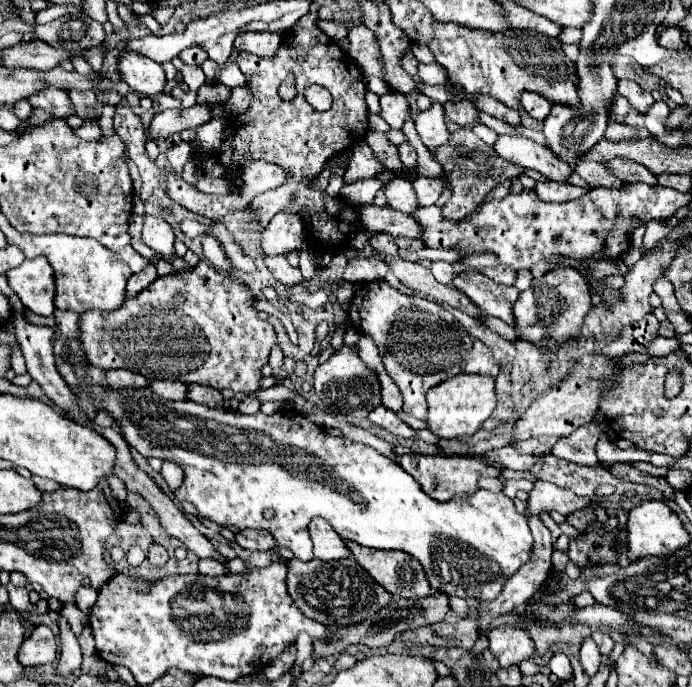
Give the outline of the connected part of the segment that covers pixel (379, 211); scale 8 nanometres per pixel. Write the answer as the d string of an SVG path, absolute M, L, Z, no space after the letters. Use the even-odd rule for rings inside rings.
M360 205L360 225L370 233L388 233L392 237L420 237L418 223L400 211L378 207L378 205Z

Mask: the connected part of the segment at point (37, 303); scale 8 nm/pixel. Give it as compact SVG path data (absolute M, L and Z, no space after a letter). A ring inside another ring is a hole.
M44 257L26 259L6 273L8 285L36 315L54 313L54 271Z

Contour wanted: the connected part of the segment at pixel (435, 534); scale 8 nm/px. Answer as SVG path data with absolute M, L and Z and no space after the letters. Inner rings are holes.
M96 387L94 395L96 395L98 409L112 413L112 417L118 421L120 433L124 435L124 439L128 441L130 447L134 447L144 457L158 457L158 459L164 459L164 461L174 461L174 463L178 463L184 469L182 489L178 489L174 493L178 501L194 503L194 507L196 507L200 517L210 519L210 521L214 521L218 525L234 525L240 531L244 531L244 529L270 531L274 535L276 543L280 547L288 547L294 553L294 557L298 557L300 561L306 562L314 558L313 543L308 534L310 519L312 517L324 517L342 539L350 539L350 541L354 541L358 545L364 545L364 547L370 547L370 549L398 549L398 551L410 553L412 557L416 557L422 563L422 567L426 571L426 577L428 577L430 585L436 591L442 591L442 593L448 593L448 595L456 595L456 597L462 597L462 599L468 599L468 601L492 601L492 599L496 599L500 595L500 591L504 587L504 581L508 577L512 577L532 555L532 533L528 529L526 517L516 511L512 499L508 499L504 493L492 493L492 491L486 491L486 489L478 489L472 497L452 497L452 501L440 503L436 499L430 499L420 489L420 485L398 463L390 461L388 457L384 457L382 453L378 453L376 449L368 447L368 445L354 443L354 441L350 441L346 437L332 437L332 435L328 435L326 429L314 425L312 421L302 417L302 413L298 413L294 409L276 411L272 415L264 415L264 413L242 415L238 411L210 409L210 407L204 407L204 405L198 405L198 403L192 403L192 401L164 401L164 399L156 397L150 387L144 387L144 389L102 389L102 387ZM266 511L274 511L274 515L266 517Z

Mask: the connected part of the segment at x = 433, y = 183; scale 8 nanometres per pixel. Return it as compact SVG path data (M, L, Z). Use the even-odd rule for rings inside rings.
M416 177L412 181L412 187L416 191L418 205L434 205L440 193L444 191L444 185L438 179L430 179L430 177Z

